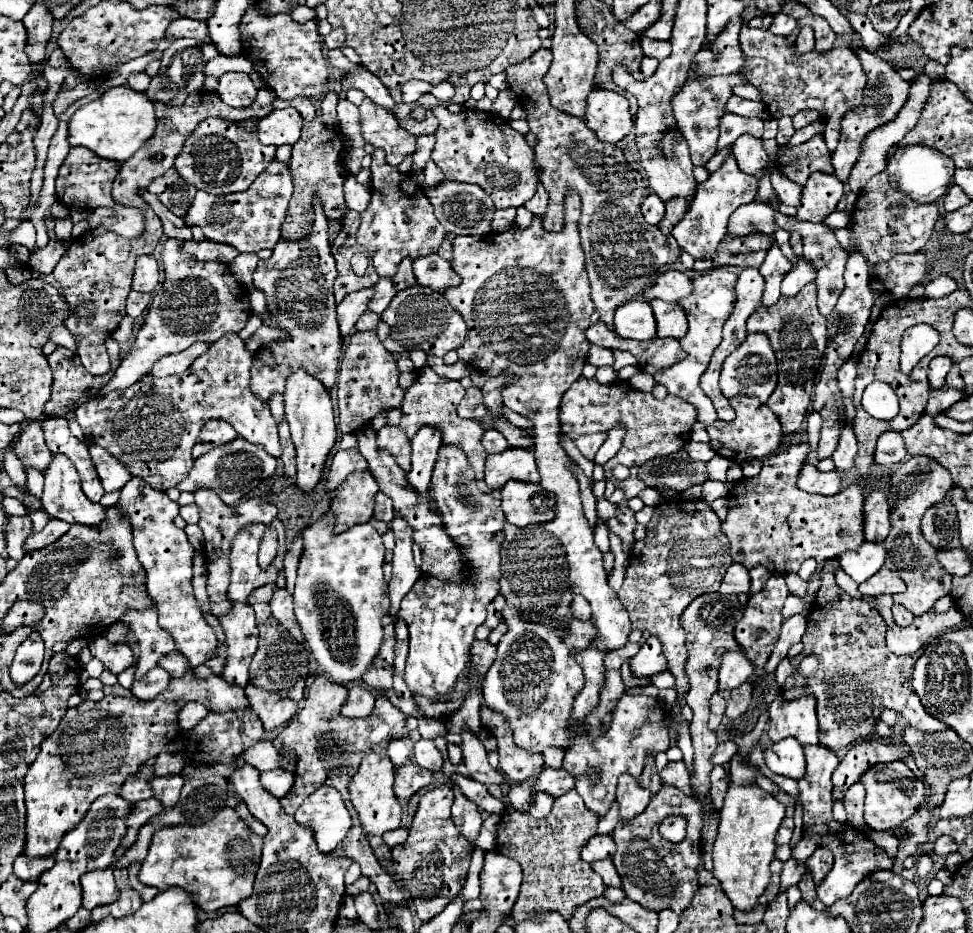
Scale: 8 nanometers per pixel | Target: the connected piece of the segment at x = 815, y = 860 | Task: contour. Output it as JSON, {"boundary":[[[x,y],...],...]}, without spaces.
{"boundary":[[[819,846],[811,854],[811,858],[807,858],[805,866],[807,866],[809,874],[815,878],[815,886],[819,886],[823,882],[823,878],[827,876],[827,872],[831,870],[831,866],[833,866],[833,854],[829,850],[825,850],[825,848]]]}

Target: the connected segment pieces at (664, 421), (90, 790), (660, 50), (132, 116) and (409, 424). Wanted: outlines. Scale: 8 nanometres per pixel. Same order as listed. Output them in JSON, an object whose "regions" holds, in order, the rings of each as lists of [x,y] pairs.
{"regions":[[[[581,376],[563,394],[559,418],[561,418],[563,432],[573,440],[581,434],[611,430],[613,426],[617,426],[617,422],[621,422],[627,428],[621,450],[617,452],[617,456],[613,456],[605,464],[605,478],[611,480],[617,488],[625,490],[625,498],[629,500],[629,498],[637,496],[639,490],[645,488],[645,484],[641,480],[637,480],[635,476],[629,476],[627,480],[617,480],[617,478],[613,478],[611,470],[617,464],[623,464],[627,468],[637,468],[655,456],[667,456],[667,454],[681,450],[689,442],[687,434],[691,432],[691,426],[697,420],[697,412],[689,402],[685,402],[683,398],[675,398],[671,394],[659,402],[653,398],[653,394],[643,394],[621,382],[613,382],[611,386],[605,386],[605,384],[595,382],[593,378]]],[[[189,670],[183,678],[173,680],[169,690],[149,702],[105,696],[99,702],[83,700],[79,706],[69,708],[57,730],[43,740],[41,752],[25,776],[27,822],[23,856],[53,856],[61,836],[81,822],[97,796],[117,792],[129,774],[137,772],[141,764],[151,762],[171,740],[175,740],[177,698],[183,698],[185,702],[201,702],[205,708],[215,712],[241,710],[249,706],[249,700],[239,686],[227,684],[219,676],[195,680]]],[[[641,38],[641,48],[645,56],[653,56],[657,60],[663,60],[671,54],[671,42],[659,42],[659,40],[649,40],[649,38]]],[[[129,86],[109,88],[101,98],[81,106],[69,120],[69,144],[85,146],[97,156],[107,160],[125,162],[155,134],[155,106],[145,92],[131,90]]],[[[429,366],[421,368],[417,372],[415,384],[405,392],[405,400],[403,400],[403,406],[401,406],[403,418],[401,418],[399,428],[409,438],[413,438],[417,434],[417,430],[423,428],[423,426],[437,428],[441,432],[441,436],[443,436],[443,444],[445,446],[459,446],[467,454],[467,460],[469,460],[471,468],[475,470],[475,476],[483,478],[483,468],[485,468],[487,452],[481,446],[481,434],[485,432],[485,428],[481,426],[481,422],[463,420],[463,418],[457,416],[457,404],[461,402],[463,394],[465,394],[465,388],[459,382],[451,382],[451,380],[439,378]]]]}

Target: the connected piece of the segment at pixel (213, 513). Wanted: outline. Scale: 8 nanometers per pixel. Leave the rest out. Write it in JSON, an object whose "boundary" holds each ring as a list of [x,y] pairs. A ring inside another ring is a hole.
{"boundary":[[[207,488],[195,490],[195,504],[199,506],[199,526],[203,530],[205,536],[205,558],[207,558],[207,594],[209,594],[209,602],[211,602],[211,610],[217,618],[225,616],[231,612],[233,602],[227,598],[227,588],[229,588],[229,574],[231,574],[231,566],[229,566],[229,552],[231,552],[231,544],[235,540],[235,536],[247,528],[249,524],[269,524],[275,516],[277,516],[277,508],[269,502],[263,502],[259,498],[251,498],[241,502],[239,506],[227,506],[223,502],[219,502],[219,496]]]}

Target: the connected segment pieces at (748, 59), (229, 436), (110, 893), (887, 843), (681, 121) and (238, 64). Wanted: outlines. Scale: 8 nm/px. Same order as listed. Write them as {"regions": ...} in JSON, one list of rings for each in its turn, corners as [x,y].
{"regions":[[[[743,22],[741,34],[739,34],[739,42],[741,42],[741,50],[745,54],[745,66],[741,68],[741,72],[749,78],[749,84],[757,86],[763,94],[763,102],[767,104],[770,115],[779,119],[781,116],[795,116],[799,110],[817,110],[819,114],[823,114],[823,118],[827,118],[823,137],[830,152],[835,152],[835,148],[839,143],[839,122],[843,118],[843,114],[847,110],[853,110],[855,106],[859,106],[863,102],[863,90],[867,86],[867,74],[863,72],[863,66],[857,58],[857,54],[853,52],[851,46],[841,44],[825,54],[817,54],[815,50],[795,56],[793,46],[787,44],[785,38],[771,34],[769,30],[759,30],[759,28],[749,28]]],[[[209,420],[199,438],[197,438],[197,444],[193,446],[193,458],[199,458],[203,456],[205,452],[209,452],[211,448],[219,446],[219,444],[225,444],[225,442],[231,442],[237,438],[237,432],[223,420]]],[[[111,868],[93,870],[93,872],[83,874],[81,886],[83,886],[83,908],[87,910],[95,906],[111,904],[115,902],[115,898],[119,898],[119,888],[115,886]]],[[[873,832],[873,834],[869,834],[869,838],[871,838],[879,848],[883,848],[883,850],[889,854],[889,858],[893,858],[893,856],[897,854],[899,840],[897,840],[891,832]]],[[[741,74],[711,76],[705,80],[687,80],[683,90],[679,90],[675,98],[671,98],[675,120],[679,124],[683,138],[689,144],[691,162],[695,166],[705,166],[709,158],[715,154],[715,144],[719,138],[719,116],[725,112],[725,102],[729,100],[735,84],[747,84],[747,80]]],[[[219,54],[217,58],[209,60],[207,66],[205,66],[205,74],[207,76],[223,76],[225,72],[245,72],[245,74],[251,74],[255,70],[253,62],[245,56],[223,56]]]]}

